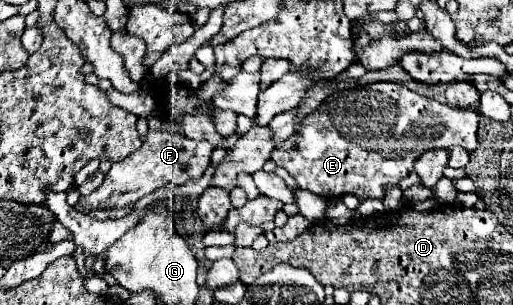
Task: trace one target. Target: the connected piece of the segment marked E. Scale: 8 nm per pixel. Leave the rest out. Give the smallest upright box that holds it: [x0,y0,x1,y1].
[271,83,479,201]

